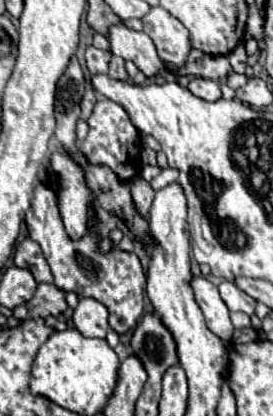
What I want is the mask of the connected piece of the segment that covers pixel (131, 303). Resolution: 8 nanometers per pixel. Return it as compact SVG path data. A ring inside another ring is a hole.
M38 182L34 190L34 198L30 204L30 212L26 218L28 234L34 242L40 244L46 262L52 268L54 284L64 292L76 292L78 296L88 296L104 304L110 312L110 328L116 334L126 334L134 330L136 322L144 314L144 286L146 276L142 270L142 264L136 256L136 252L124 252L120 248L114 248L108 254L98 254L98 236L86 236L86 240L72 242L64 228L62 220L58 216L58 206L54 204L54 192L50 188L42 188L42 182Z

